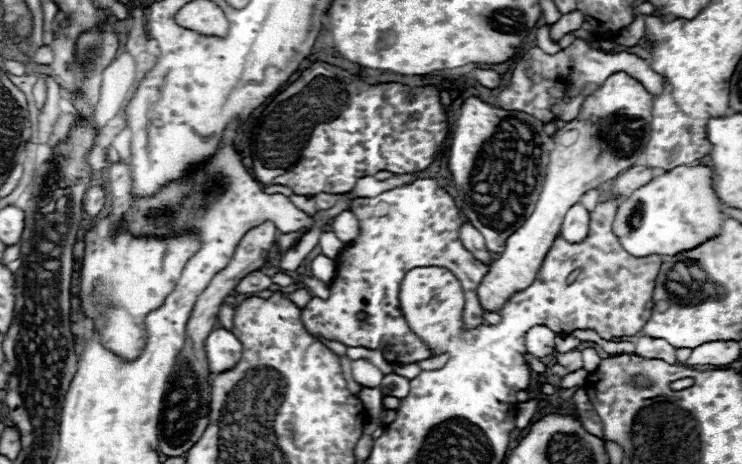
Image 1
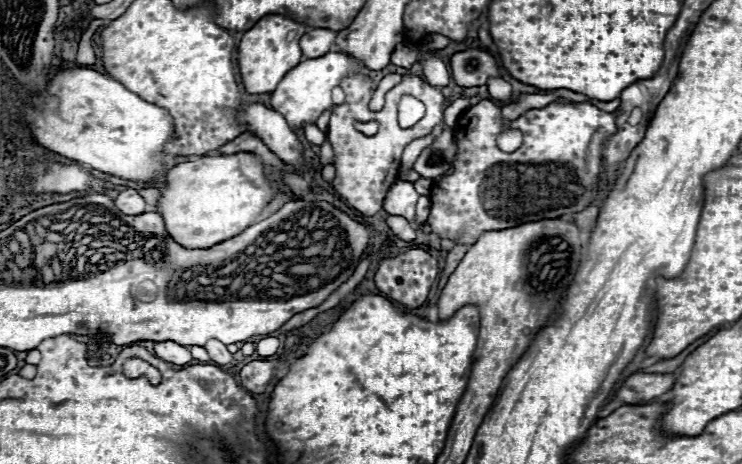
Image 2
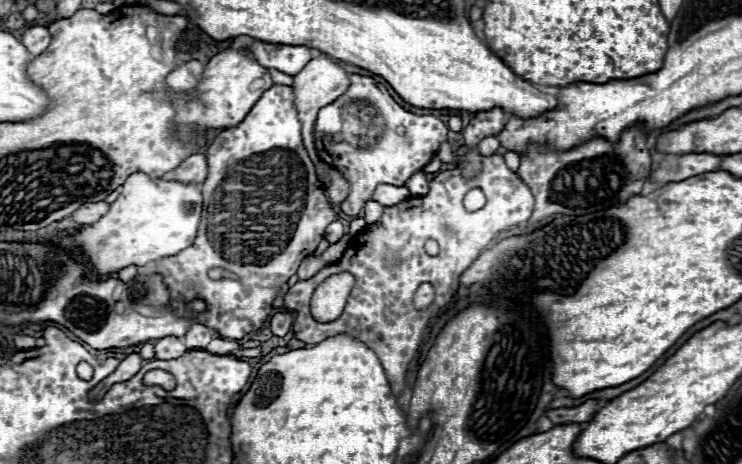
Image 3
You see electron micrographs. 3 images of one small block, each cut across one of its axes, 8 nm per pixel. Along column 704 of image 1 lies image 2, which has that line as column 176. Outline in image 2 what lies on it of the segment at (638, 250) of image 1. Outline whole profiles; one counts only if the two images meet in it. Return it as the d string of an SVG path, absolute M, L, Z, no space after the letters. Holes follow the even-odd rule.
M250 152L202 156L194 162L178 164L168 172L160 192L158 212L162 212L170 236L184 248L210 248L210 244L238 236L262 216L274 198L266 164Z

